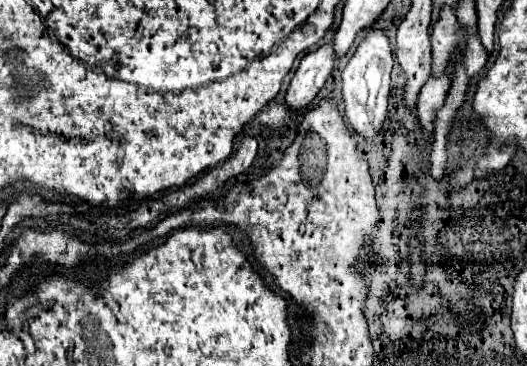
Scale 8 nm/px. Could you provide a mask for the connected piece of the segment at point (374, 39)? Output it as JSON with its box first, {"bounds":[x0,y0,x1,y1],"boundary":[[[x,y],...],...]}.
{"bounds":[342,29,392,141],"boundary":[[[368,29],[364,37],[342,71],[342,101],[344,101],[344,119],[350,129],[366,141],[372,141],[388,115],[388,93],[390,93],[390,71],[392,71],[392,53],[390,43],[384,31]]]}

